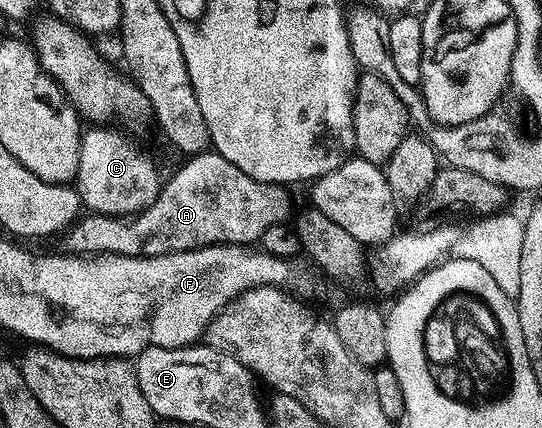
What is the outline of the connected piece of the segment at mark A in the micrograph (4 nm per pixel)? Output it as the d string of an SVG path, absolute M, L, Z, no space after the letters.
M207 151L204 153L196 153L185 158L186 161L174 174L169 178L165 178L162 190L156 195L156 199L148 208L142 210L141 213L131 216L129 219L125 217L109 217L103 213L90 213L74 222L73 225L65 232L61 238L61 248L70 255L103 255L107 253L115 253L124 257L159 257L160 255L168 255L169 253L179 253L180 251L188 251L189 249L199 249L205 245L245 245L253 246L255 243L261 242L264 231L268 231L268 227L283 224L291 216L290 213L290 197L285 188L281 185L266 185L262 181L252 179L248 175L244 175L244 171L240 171L238 167L232 163L228 163L228 159L224 159L219 153Z

